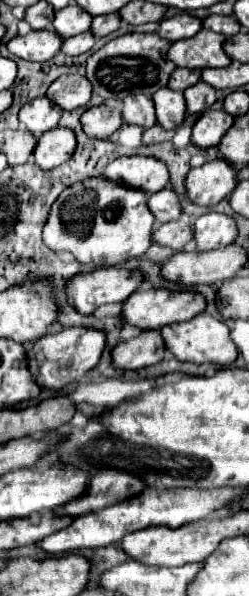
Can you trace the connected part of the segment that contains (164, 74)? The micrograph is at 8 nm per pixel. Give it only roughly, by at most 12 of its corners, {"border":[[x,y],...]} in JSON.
{"border":[[125,34],[87,58],[101,98],[153,94],[177,68],[171,42]]}

